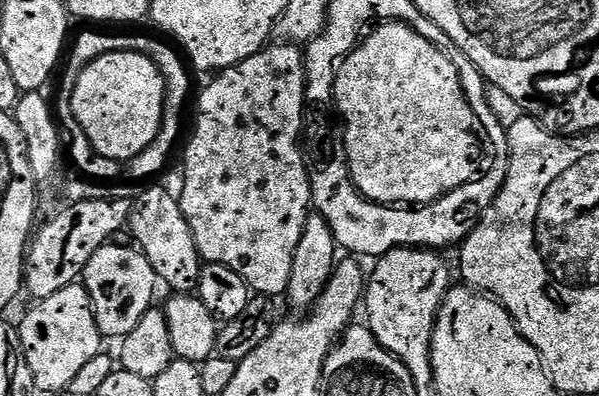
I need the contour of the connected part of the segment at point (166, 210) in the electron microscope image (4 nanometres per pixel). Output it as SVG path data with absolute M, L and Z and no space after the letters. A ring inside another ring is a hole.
M161 184L149 187L137 201L132 201L127 228L133 231L136 247L151 263L158 281L164 287L166 284L170 293L189 294L196 289L203 261L183 217L180 201L172 198Z

